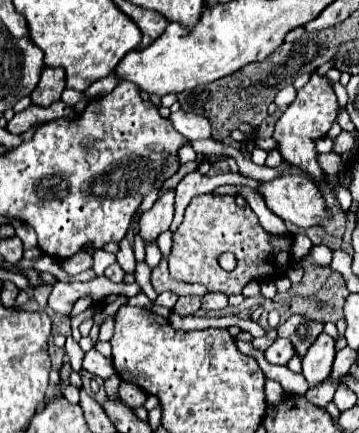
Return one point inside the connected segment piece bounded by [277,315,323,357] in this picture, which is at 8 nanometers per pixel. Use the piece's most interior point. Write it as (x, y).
(301, 332)

